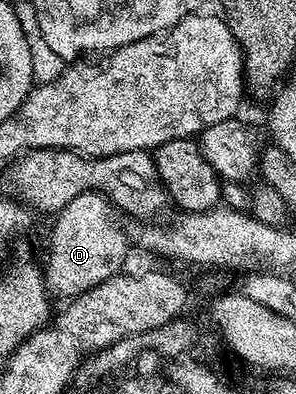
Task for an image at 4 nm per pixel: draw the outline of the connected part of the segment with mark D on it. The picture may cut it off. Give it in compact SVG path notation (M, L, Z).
M86 191L55 216L51 227L51 252L45 264L45 280L48 292L66 297L79 296L98 283L113 278L120 271L127 257L127 237L119 223L116 208L106 195Z

